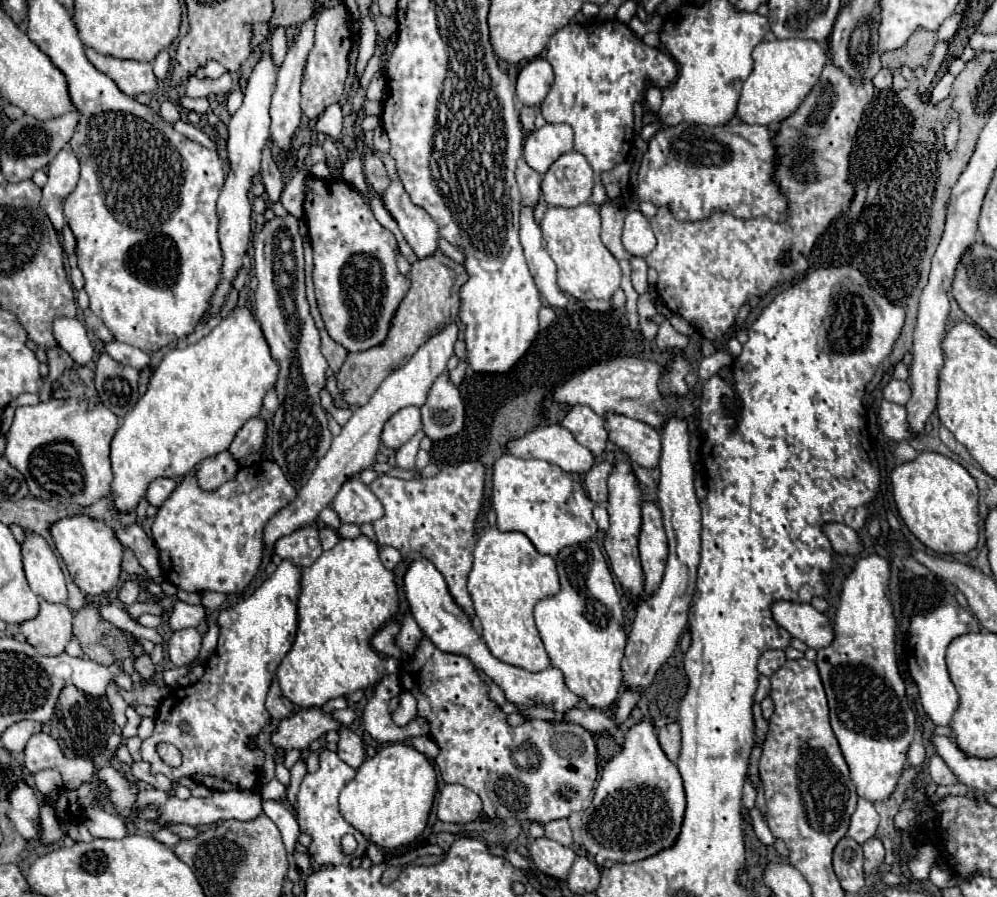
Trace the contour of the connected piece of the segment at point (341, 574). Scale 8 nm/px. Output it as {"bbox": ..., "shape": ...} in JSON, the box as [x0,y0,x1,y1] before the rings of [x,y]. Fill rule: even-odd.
{"bbox":[277,536,400,708],"shape":[[[365,536],[339,540],[333,550],[323,552],[313,566],[301,572],[297,636],[277,670],[283,696],[301,708],[321,708],[331,698],[377,684],[385,674],[398,674],[400,661],[394,657],[381,660],[371,646],[371,638],[395,612],[395,576],[381,564],[377,544]]]}

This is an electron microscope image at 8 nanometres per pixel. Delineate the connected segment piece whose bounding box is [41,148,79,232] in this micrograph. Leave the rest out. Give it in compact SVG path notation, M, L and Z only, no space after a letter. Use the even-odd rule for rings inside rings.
M63 148L47 166L47 184L43 188L41 206L53 222L55 230L61 232L65 226L63 200L75 190L79 182L79 160L71 148Z

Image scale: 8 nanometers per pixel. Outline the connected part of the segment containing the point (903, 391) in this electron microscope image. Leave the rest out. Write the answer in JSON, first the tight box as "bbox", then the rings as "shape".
{"bbox":[883,378,911,406],"shape":[[[891,378],[889,384],[883,388],[883,398],[889,400],[889,402],[895,402],[895,404],[903,406],[911,398],[911,386],[907,382]]]}

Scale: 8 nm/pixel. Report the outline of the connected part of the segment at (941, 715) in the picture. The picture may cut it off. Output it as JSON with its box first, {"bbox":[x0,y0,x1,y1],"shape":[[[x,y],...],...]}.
{"bbox":[908,604,981,726],"shape":[[[941,604],[935,610],[931,610],[929,614],[911,618],[908,640],[909,672],[919,688],[919,700],[923,704],[923,710],[933,720],[933,724],[947,726],[951,720],[951,714],[959,702],[957,690],[955,690],[955,686],[949,678],[947,666],[945,666],[945,650],[951,644],[951,640],[955,640],[957,636],[963,636],[963,634],[971,634],[971,632],[981,632],[977,618],[969,610],[965,610],[961,606],[953,606],[953,604]]]}

